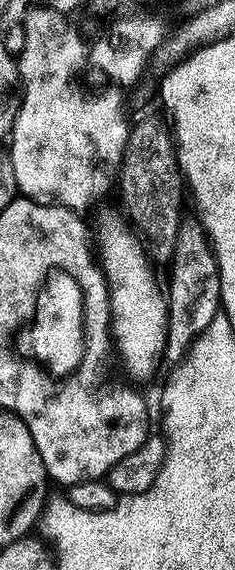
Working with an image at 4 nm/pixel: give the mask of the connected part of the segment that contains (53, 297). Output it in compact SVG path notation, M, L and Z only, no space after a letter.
M52 271L39 294L31 327L31 346L38 361L44 363L54 377L72 375L83 358L86 339L83 333L83 297L80 285L63 271Z

